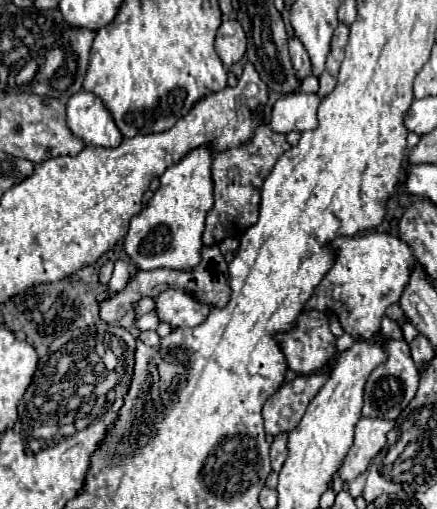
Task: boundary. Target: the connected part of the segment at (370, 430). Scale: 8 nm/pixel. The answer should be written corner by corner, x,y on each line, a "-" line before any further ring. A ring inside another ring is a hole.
359,418
355,426
355,442
339,468
339,476
345,482
353,482
363,470
367,470
369,462
379,454
379,450
387,444
387,432
395,426
395,420
385,418

